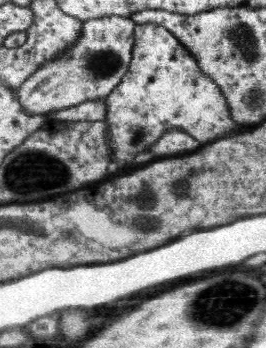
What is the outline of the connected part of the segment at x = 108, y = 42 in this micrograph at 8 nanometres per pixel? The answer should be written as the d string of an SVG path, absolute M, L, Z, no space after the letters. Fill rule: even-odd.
M121 16L85 20L85 33L81 35L81 41L77 41L65 57L59 56L57 61L49 60L45 69L37 69L16 89L22 111L29 116L45 116L49 112L109 95L128 72L136 24L130 17Z

